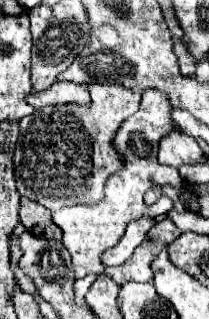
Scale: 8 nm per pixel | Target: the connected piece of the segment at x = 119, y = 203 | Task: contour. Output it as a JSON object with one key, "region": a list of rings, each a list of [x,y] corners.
{"region":[[[146,89],[142,93],[142,103],[140,109],[124,121],[120,127],[120,133],[116,133],[116,147],[120,153],[124,153],[124,169],[120,173],[114,173],[108,179],[108,185],[104,187],[104,201],[100,201],[94,207],[84,207],[84,205],[74,205],[74,207],[64,207],[56,213],[52,213],[52,221],[62,229],[62,245],[70,251],[72,255],[72,265],[76,271],[76,279],[82,279],[90,273],[104,273],[104,263],[102,255],[104,251],[112,249],[116,243],[120,243],[126,225],[142,215],[156,217],[166,215],[174,206],[173,201],[163,196],[153,205],[144,203],[144,193],[150,187],[156,185],[170,185],[176,191],[182,189],[182,177],[176,169],[164,167],[158,163],[158,143],[162,137],[172,133],[174,125],[170,119],[172,113],[172,103],[168,95],[156,91],[156,89]]]}

